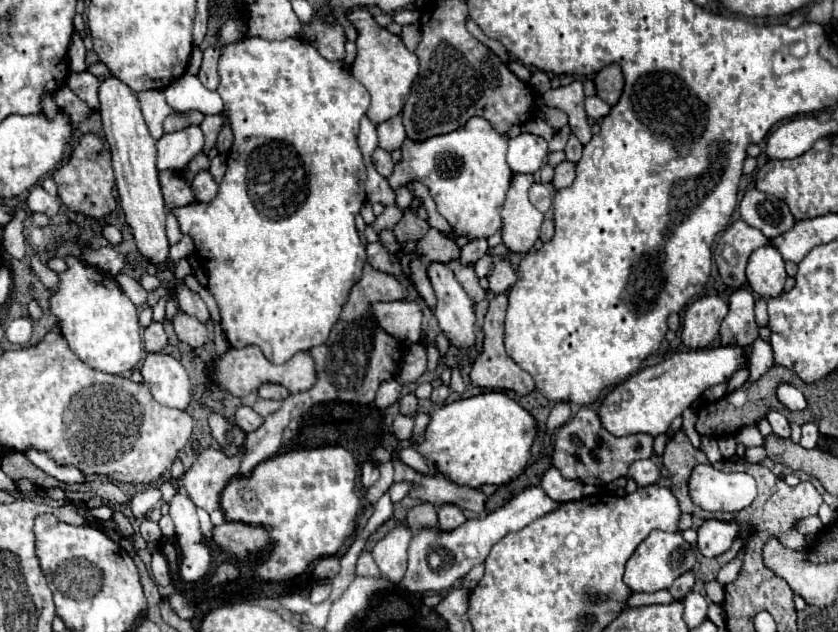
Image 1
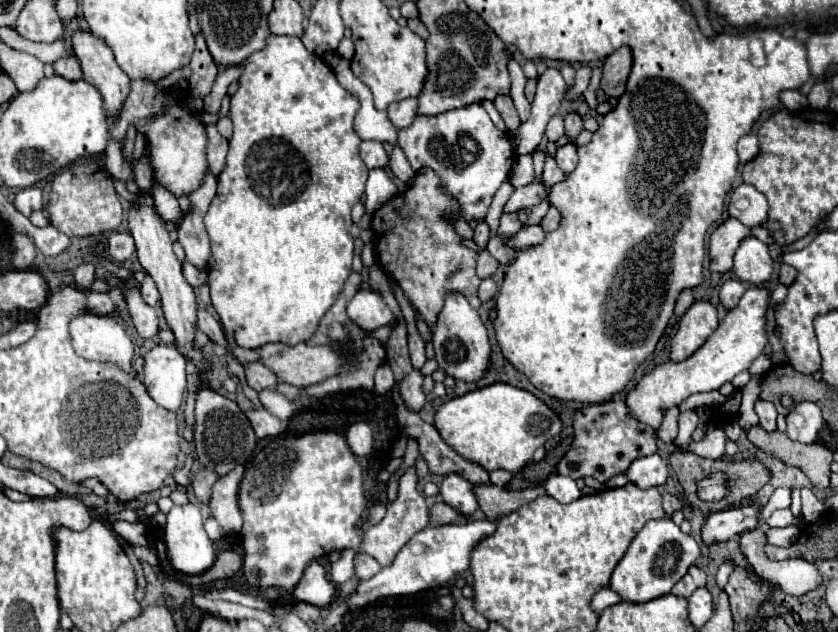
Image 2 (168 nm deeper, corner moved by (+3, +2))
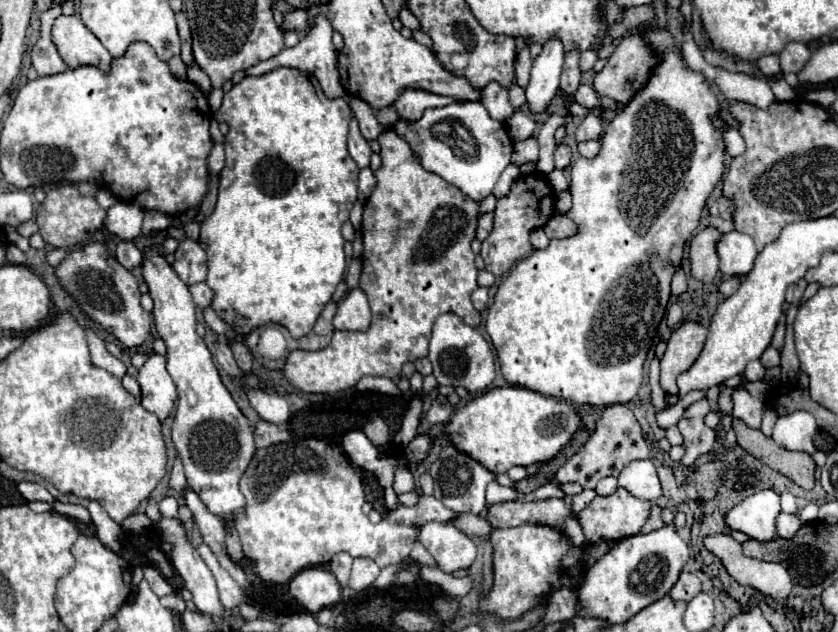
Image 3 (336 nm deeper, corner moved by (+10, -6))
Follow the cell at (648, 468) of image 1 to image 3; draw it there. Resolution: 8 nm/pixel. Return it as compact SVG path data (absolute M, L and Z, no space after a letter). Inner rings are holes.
M636 460L632 464L628 464L620 478L618 478L620 486L626 488L632 496L642 498L642 500L658 500L662 496L662 488L660 488L660 480L656 474L656 468L650 460Z

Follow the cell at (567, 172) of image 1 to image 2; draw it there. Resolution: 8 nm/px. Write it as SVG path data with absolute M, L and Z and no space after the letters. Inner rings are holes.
M565 144L561 148L557 148L557 154L555 154L555 160L557 160L557 166L565 172L565 174L571 174L577 166L577 146L575 144Z

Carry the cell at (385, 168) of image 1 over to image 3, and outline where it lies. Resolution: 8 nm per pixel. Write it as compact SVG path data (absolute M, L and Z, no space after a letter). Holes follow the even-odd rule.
M352 118L350 120L350 132L348 132L348 152L354 158L354 162L358 164L358 168L366 168L370 164L370 144L368 140L362 136L360 128L358 128L358 120Z

